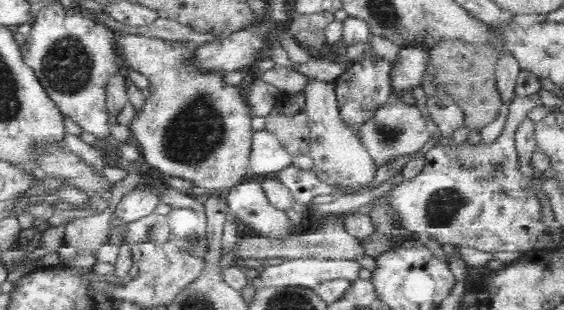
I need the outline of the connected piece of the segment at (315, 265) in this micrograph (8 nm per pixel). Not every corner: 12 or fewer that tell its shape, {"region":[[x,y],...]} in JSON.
{"region":[[297,258],[264,266],[251,280],[316,289],[335,278],[354,281],[355,260]]}

